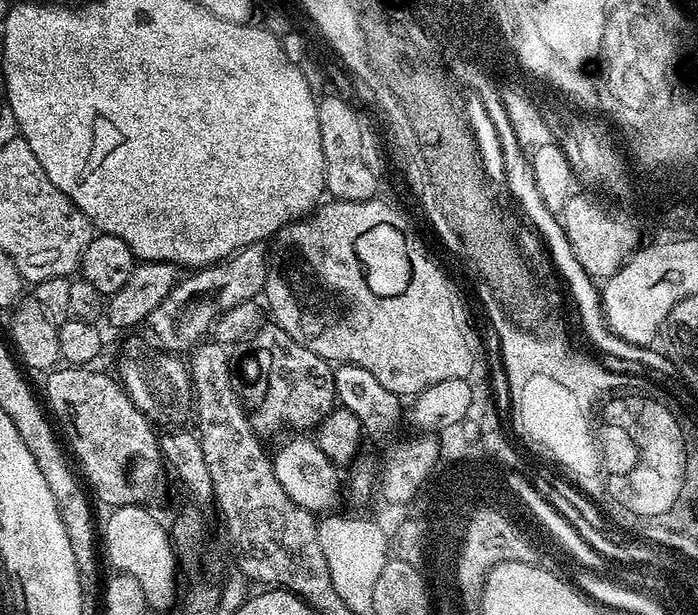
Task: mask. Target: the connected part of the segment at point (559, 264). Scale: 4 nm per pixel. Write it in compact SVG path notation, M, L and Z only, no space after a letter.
M464 55L458 61L452 60L451 66L447 67L446 70L454 80L456 78L464 85L465 89L478 94L482 99L488 117L492 120L492 124L494 124L494 128L498 132L500 146L502 146L507 193L511 193L516 198L517 206L524 211L525 218L529 220L527 223L531 225L535 233L543 241L548 259L552 261L557 277L559 277L563 287L566 289L567 299L570 301L571 307L572 304L576 307L576 316L580 319L580 328L584 331L585 338L598 351L605 352L606 355L613 356L616 360L625 360L628 364L637 364L638 367L645 368L654 379L661 380L666 387L681 387L682 377L677 372L674 362L668 359L663 351L656 349L655 352L655 347L626 342L626 338L622 338L617 332L608 327L608 320L604 317L604 301L601 289L598 287L597 281L593 280L590 274L586 274L586 270L582 270L582 262L578 262L578 258L574 258L574 250L570 250L570 238L566 238L566 230L560 224L559 215L552 212L550 206L546 206L542 194L539 193L537 183L534 180L531 159L519 144L516 134L514 134L514 128L510 124L510 118L508 118L503 104L501 91L494 83L484 79L482 73L477 71L473 64L467 62Z

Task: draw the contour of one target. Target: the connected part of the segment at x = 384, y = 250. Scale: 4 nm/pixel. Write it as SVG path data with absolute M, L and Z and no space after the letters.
M381 198L371 200L337 200L329 199L329 204L321 203L311 214L293 220L284 228L278 229L275 236L271 237L270 245L266 252L267 268L263 270L262 296L268 299L267 311L272 311L271 319L283 332L290 334L294 342L306 346L323 360L335 362L337 365L353 364L362 366L362 370L370 370L386 390L390 390L401 398L415 398L430 386L447 380L468 380L471 377L472 367L476 364L476 356L472 353L472 328L468 325L468 312L464 309L464 300L456 289L456 284L438 266L435 255L429 260L424 260L424 252L420 252L420 245L424 240L416 235L400 221L400 216Z

